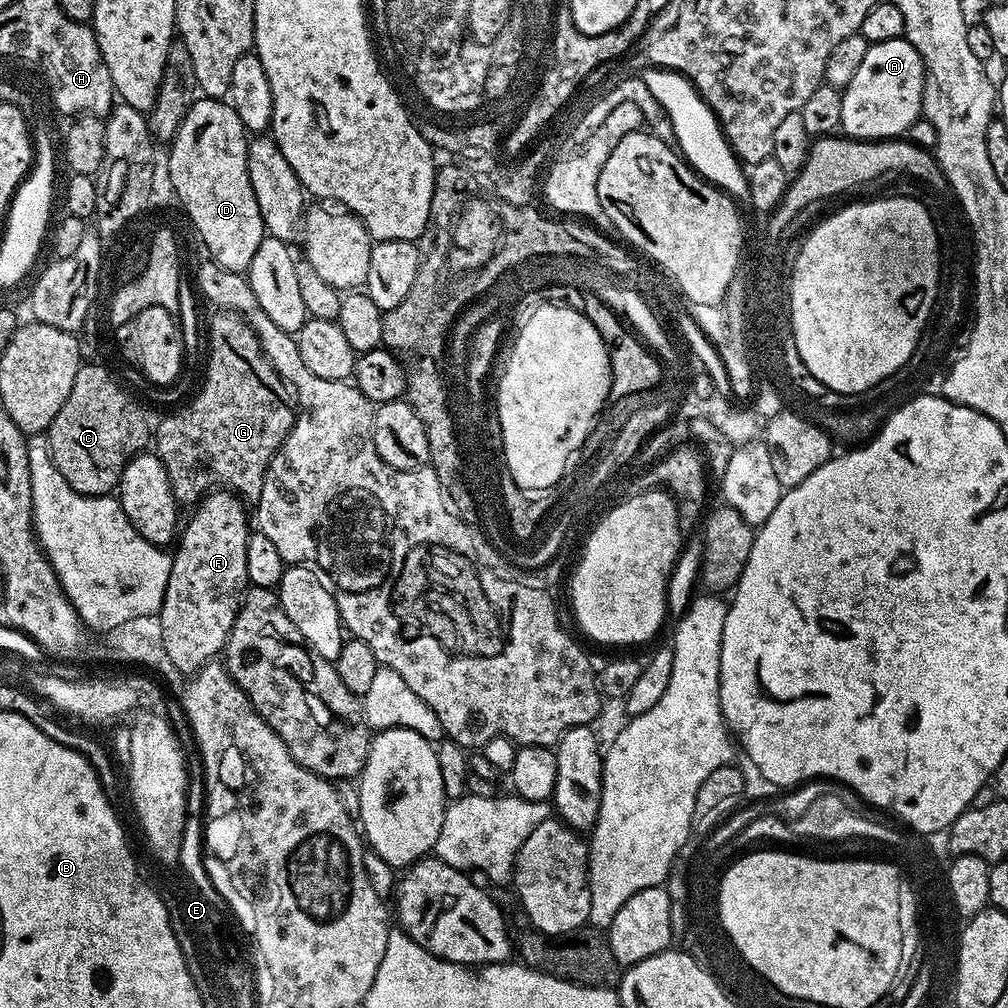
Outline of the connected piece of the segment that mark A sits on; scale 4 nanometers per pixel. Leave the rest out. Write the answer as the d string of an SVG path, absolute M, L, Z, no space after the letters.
M903 38L869 43L866 59L842 89L843 135L857 140L900 138L924 111L924 63L914 46Z

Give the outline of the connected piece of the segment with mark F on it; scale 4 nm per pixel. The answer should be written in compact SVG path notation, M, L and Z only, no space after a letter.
M213 490L195 505L188 525L183 525L178 536L180 549L172 556L170 582L158 617L161 620L162 638L169 661L177 673L191 674L205 664L215 661L224 651L230 630L240 612L242 597L249 587L246 574L246 542L250 535L250 516L244 513L245 501L231 490Z

